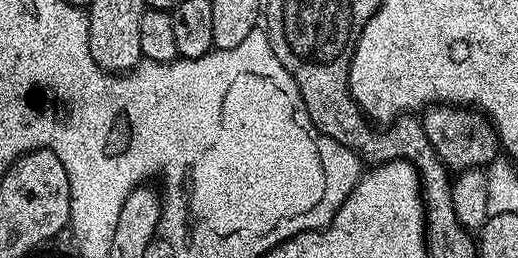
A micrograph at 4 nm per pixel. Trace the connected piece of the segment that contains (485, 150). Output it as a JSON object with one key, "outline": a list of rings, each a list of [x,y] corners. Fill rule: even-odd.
{"outline":[[[439,103],[429,106],[420,120],[428,135],[428,143],[432,143],[432,151],[436,151],[446,168],[455,174],[464,173],[467,169],[489,167],[499,156],[500,142],[494,124],[489,117],[473,108]]]}

